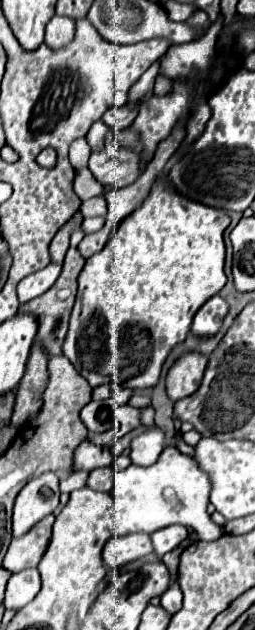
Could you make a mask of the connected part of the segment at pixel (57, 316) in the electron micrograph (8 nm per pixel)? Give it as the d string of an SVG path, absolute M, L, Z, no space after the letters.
M69 248L67 256L65 256L65 262L63 262L63 272L57 278L57 282L45 294L37 296L35 300L31 300L31 302L27 302L27 304L23 304L19 308L19 310L27 310L29 314L39 318L39 332L37 332L35 340L39 340L45 346L45 352L49 356L61 354L61 346L63 346L63 340L65 340L65 334L67 334L69 316L71 316L71 310L73 310L75 294L77 294L77 276L81 274L83 266L85 266L85 258L79 254L79 250L77 248Z

